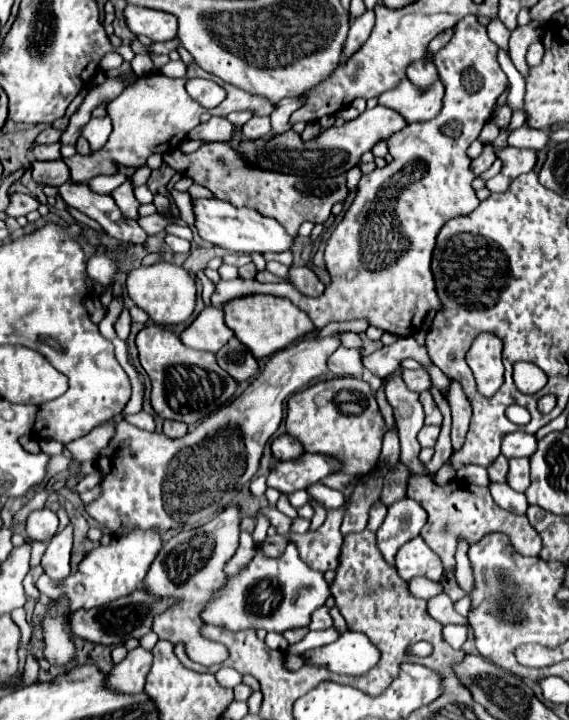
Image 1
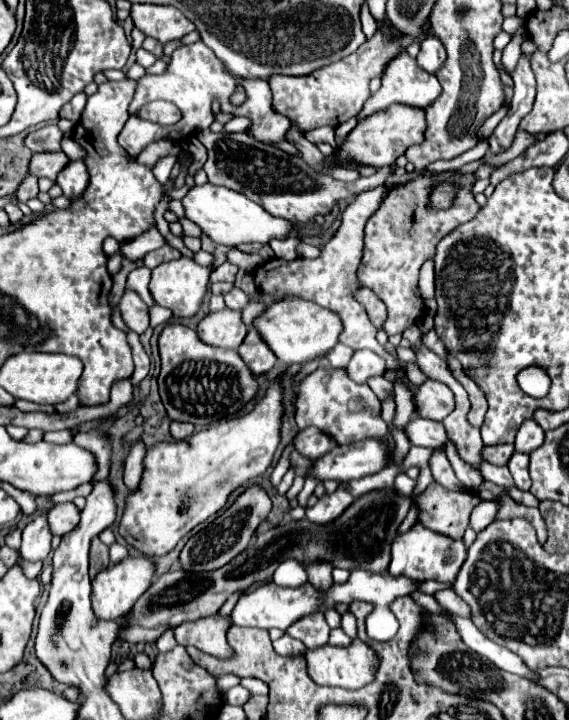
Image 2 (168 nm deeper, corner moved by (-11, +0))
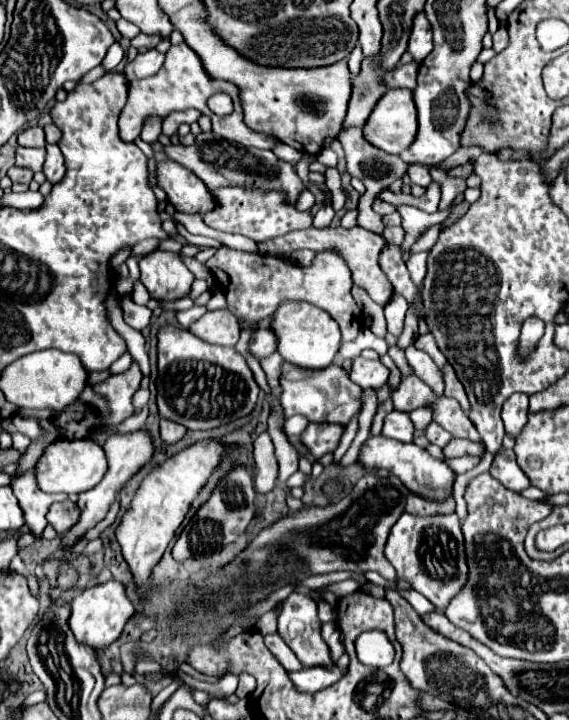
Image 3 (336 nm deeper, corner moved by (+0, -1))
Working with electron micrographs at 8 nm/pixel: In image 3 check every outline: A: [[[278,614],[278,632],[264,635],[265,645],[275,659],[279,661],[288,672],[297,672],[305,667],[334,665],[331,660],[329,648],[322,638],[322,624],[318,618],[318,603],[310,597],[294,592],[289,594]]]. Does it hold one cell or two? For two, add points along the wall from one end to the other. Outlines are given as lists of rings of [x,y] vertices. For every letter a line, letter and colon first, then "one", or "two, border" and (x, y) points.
A: two, border (278, 632), (296, 658), (304, 665)

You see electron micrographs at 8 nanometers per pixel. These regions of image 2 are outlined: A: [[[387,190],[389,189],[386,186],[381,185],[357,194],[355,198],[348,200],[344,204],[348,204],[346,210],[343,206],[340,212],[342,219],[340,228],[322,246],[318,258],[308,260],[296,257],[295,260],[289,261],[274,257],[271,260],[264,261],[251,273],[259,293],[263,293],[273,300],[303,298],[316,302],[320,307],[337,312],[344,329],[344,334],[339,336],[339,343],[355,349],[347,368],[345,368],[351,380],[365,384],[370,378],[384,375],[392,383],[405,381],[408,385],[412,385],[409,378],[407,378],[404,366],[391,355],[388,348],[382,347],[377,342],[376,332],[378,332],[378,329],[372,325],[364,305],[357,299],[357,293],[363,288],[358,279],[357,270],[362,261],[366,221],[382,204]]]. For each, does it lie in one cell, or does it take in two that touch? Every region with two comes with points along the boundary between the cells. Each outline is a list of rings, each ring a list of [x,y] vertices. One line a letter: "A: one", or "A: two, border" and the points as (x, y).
A: two, border (355, 349), (368, 348), (382, 357), (386, 364), (384, 374)

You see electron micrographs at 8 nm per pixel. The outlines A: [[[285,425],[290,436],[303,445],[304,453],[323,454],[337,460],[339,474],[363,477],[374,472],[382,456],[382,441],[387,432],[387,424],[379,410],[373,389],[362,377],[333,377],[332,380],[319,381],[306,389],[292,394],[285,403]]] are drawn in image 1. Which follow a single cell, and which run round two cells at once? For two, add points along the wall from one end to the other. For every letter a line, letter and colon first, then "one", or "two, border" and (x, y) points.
A: one

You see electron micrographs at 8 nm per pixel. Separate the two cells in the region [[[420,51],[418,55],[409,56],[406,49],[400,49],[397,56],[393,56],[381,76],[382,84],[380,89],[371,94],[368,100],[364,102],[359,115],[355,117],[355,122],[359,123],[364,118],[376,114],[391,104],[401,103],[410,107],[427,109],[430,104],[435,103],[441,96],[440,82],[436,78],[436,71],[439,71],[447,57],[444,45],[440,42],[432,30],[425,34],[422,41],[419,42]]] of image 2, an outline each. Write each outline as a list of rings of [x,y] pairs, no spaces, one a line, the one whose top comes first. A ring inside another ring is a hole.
[[[431,29],[425,34],[424,39],[420,41],[419,44],[420,51],[418,55],[414,55],[416,63],[420,66],[420,69],[436,75],[436,71],[439,71],[441,66],[444,65],[447,57],[444,45],[442,45],[440,39],[432,33]]]
[[[400,49],[397,56],[393,56],[381,76],[382,84],[380,89],[371,94],[364,102],[359,115],[355,117],[355,122],[359,123],[364,118],[376,114],[391,104],[401,103],[410,107],[427,109],[430,104],[435,103],[441,96],[440,82],[435,74],[430,74],[420,69],[416,63],[414,55],[409,56],[406,49]]]

